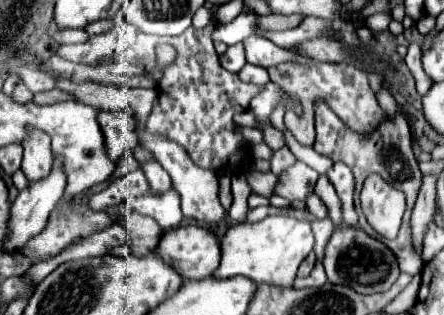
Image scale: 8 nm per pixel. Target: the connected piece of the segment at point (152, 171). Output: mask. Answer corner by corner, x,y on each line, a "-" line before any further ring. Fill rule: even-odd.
156,160
142,164
142,170
144,170
144,174
146,174
146,178
148,178
148,182
150,182
150,186
152,186
154,190
164,192
164,190
172,188
170,176
162,170
162,166
160,166

